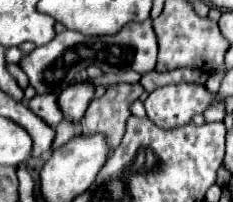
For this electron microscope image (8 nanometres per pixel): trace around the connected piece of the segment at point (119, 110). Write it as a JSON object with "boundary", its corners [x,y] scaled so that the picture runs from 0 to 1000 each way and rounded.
{"boundary":[[[545,406],[468,416],[442,475],[391,495],[348,594],[348,653],[442,663],[476,743],[494,743],[502,713],[519,703],[519,673],[536,663],[536,594],[562,564],[554,515],[588,495],[605,465],[614,465],[605,416],[545,416]]]}

